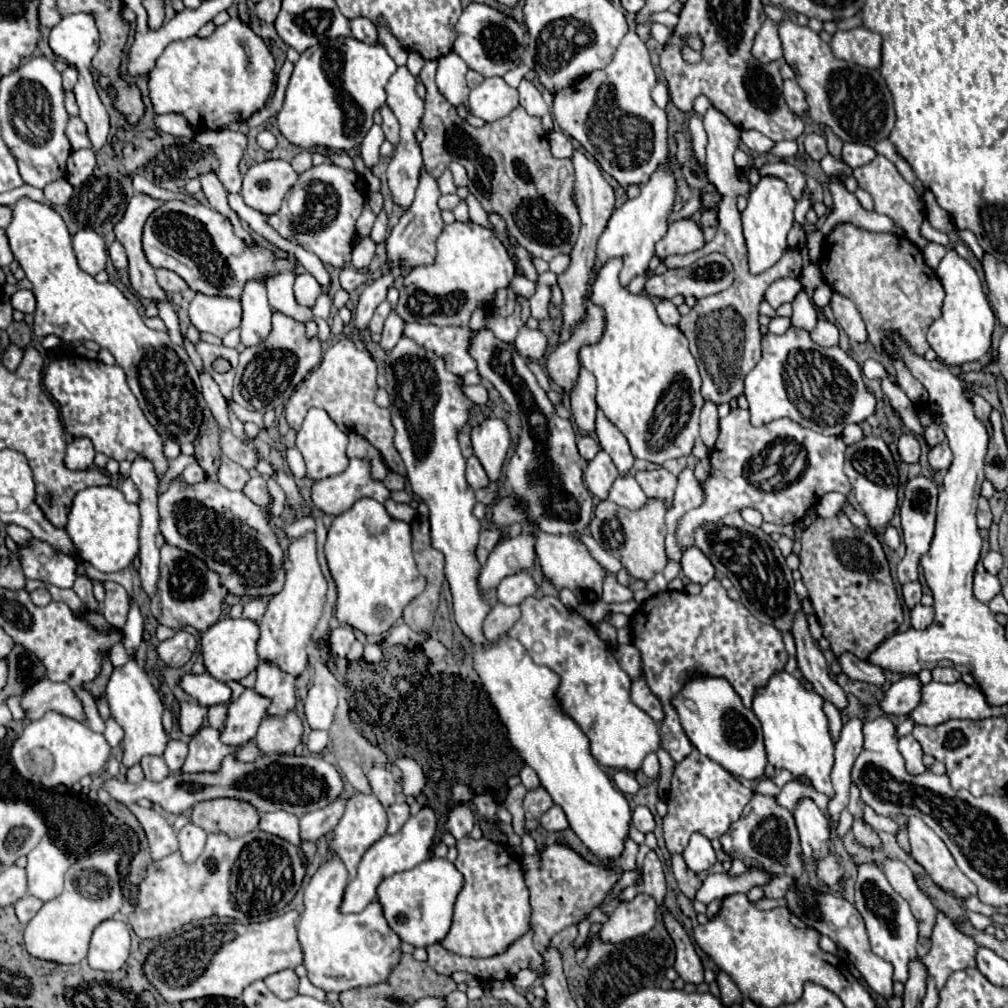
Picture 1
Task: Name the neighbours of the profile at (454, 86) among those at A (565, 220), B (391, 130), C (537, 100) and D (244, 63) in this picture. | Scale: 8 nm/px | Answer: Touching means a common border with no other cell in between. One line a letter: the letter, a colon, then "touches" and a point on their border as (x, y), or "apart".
A: touches (440, 91)
B: apart
C: apart
D: apart

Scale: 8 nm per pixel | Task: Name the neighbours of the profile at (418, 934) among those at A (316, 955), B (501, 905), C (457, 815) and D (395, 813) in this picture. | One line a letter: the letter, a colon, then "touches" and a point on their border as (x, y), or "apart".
A: touches (387, 921)
B: touches (455, 900)
C: apart
D: apart

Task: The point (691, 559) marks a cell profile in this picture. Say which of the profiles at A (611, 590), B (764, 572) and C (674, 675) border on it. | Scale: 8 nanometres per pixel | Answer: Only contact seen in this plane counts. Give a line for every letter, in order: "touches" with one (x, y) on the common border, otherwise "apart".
A: apart
B: touches (707, 557)
C: touches (709, 579)

